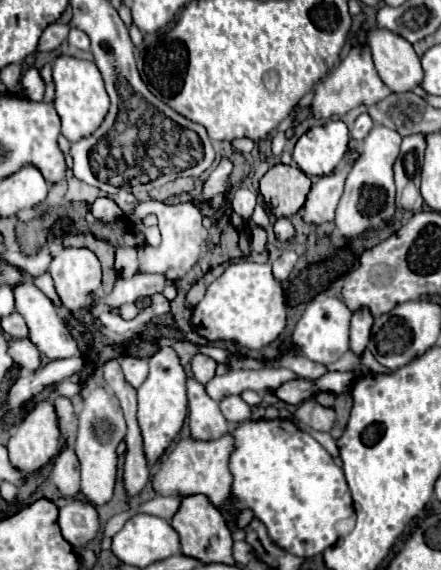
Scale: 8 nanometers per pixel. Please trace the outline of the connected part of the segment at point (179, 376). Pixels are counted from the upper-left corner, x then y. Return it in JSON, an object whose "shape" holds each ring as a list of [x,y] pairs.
{"shape":[[[162,346],[150,358],[148,378],[138,388],[138,426],[144,440],[144,454],[148,464],[156,464],[158,458],[166,452],[170,442],[182,430],[186,418],[186,372],[180,364],[180,358],[172,346]]]}

